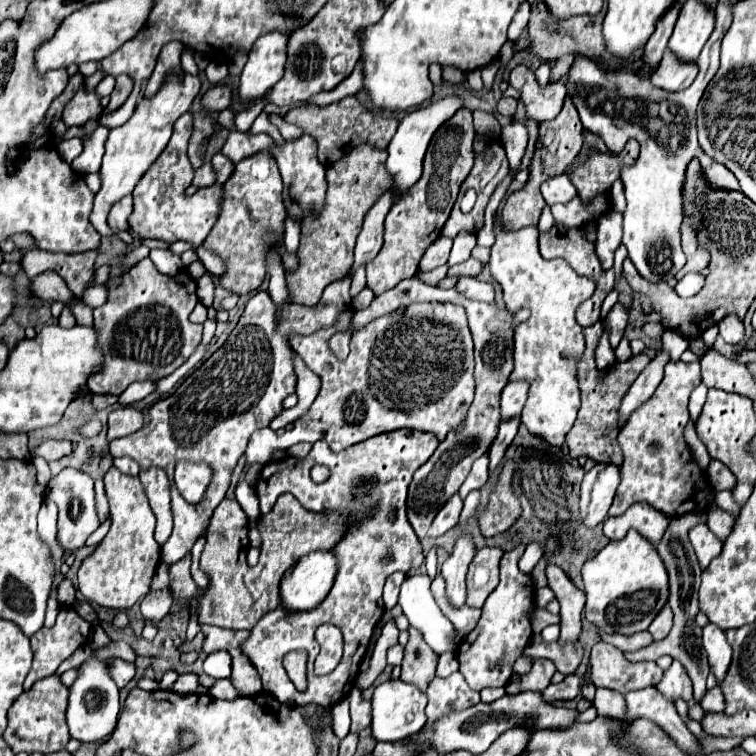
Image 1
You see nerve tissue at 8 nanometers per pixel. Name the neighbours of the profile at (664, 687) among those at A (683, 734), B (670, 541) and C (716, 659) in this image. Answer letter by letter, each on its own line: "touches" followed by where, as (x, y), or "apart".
A: touches (663, 695)
B: touches (688, 675)
C: apart

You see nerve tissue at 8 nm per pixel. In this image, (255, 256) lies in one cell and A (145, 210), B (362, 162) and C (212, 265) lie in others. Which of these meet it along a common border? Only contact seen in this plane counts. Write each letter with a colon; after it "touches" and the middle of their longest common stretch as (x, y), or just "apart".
A: touches (217, 216)
B: touches (296, 264)
C: touches (217, 256)

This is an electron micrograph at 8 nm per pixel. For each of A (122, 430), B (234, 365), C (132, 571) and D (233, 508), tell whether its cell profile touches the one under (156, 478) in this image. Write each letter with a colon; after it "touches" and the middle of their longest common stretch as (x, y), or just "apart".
A: apart
B: touches (170, 498)
C: touches (151, 510)
D: apart

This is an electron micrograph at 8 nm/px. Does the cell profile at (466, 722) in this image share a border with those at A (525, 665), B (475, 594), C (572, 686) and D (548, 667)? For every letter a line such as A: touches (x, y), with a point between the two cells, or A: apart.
A: apart
B: apart
C: touches (545, 699)
D: touches (524, 690)

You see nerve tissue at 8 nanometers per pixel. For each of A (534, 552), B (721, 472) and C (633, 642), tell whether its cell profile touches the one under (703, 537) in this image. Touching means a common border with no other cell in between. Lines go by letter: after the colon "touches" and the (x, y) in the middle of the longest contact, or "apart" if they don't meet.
A: apart
B: apart
C: apart

